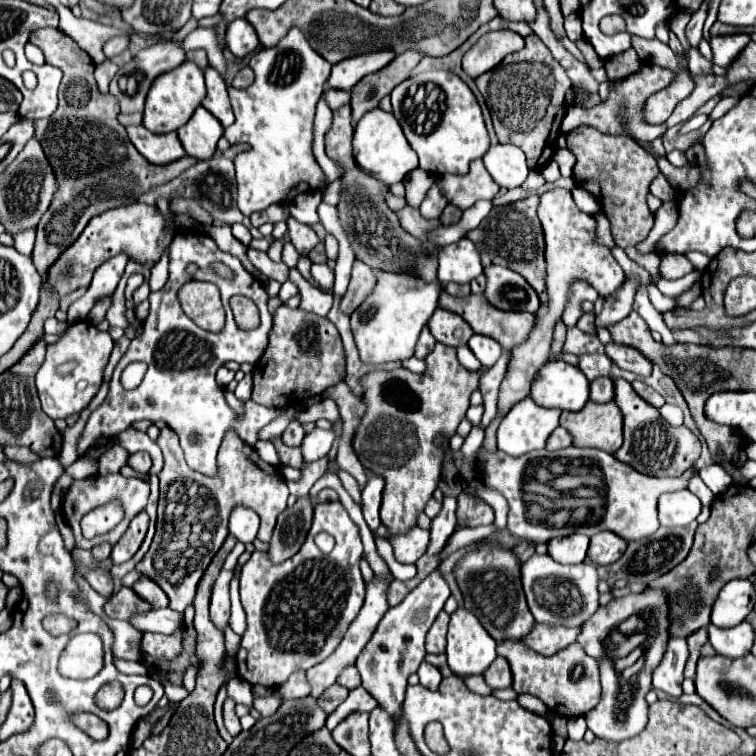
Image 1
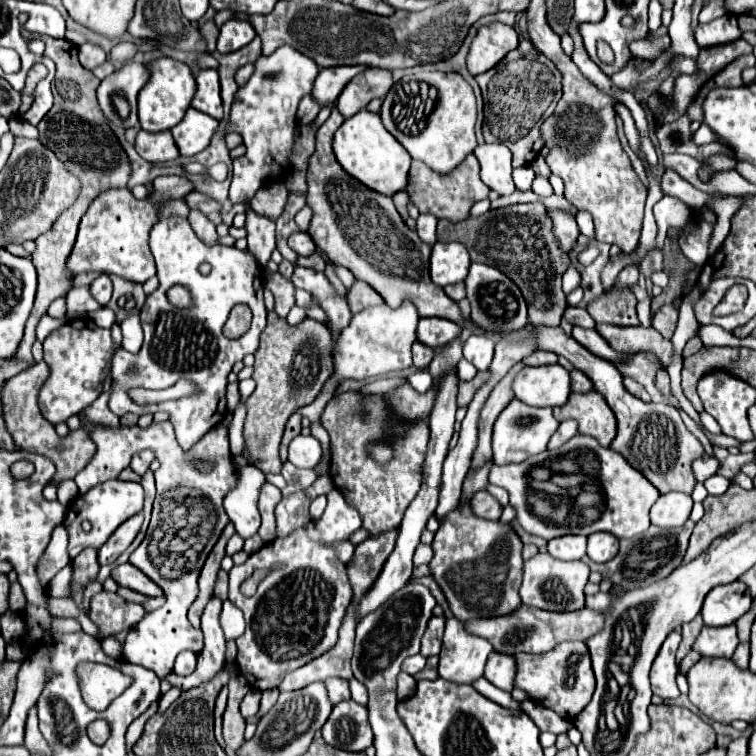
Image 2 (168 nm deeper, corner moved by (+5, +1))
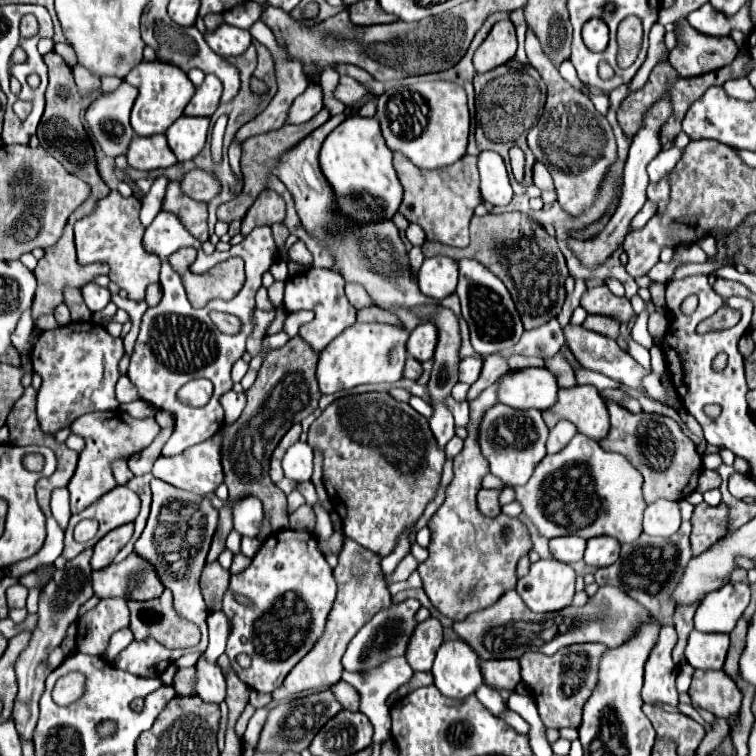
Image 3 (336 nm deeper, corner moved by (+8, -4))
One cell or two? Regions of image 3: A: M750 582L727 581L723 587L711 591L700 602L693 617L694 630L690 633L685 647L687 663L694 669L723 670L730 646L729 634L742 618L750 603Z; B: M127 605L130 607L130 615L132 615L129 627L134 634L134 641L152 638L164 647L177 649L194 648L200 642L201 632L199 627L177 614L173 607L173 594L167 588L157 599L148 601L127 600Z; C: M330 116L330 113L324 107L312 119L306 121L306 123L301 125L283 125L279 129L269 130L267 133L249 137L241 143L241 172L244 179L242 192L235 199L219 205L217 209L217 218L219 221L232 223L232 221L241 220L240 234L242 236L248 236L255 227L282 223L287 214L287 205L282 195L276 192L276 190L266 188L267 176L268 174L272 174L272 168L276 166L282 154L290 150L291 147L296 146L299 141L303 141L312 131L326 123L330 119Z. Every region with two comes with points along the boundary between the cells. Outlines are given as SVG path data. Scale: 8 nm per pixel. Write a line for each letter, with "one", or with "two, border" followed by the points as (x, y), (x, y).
A: two, border (694, 629), (702, 632), (724, 632), (728, 634)
B: one
C: two, border (265, 187), (251, 204), (240, 219)

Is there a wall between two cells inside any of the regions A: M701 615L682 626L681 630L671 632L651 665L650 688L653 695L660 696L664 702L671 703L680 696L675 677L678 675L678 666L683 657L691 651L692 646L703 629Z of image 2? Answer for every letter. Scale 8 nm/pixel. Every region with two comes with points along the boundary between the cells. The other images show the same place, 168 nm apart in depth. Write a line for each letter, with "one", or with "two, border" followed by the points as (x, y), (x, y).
A: two, border (681, 630), (681, 638), (675, 653), (675, 660), (678, 664)

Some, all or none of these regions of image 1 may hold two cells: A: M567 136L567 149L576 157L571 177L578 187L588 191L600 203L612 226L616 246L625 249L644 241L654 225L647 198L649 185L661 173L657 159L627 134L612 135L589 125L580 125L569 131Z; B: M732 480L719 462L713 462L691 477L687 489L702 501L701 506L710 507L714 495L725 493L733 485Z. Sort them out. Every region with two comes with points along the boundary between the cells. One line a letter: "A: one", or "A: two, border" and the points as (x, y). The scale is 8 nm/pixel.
A: one
B: two, border (698, 473), (703, 483), (714, 494)

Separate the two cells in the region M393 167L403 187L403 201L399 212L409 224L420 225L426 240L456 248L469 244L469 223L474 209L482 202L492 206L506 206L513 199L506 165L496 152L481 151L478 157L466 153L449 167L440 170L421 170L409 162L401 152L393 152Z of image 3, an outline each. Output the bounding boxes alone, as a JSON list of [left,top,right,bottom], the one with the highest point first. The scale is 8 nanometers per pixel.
[[477,151,513,206],[393,152,483,248]]

